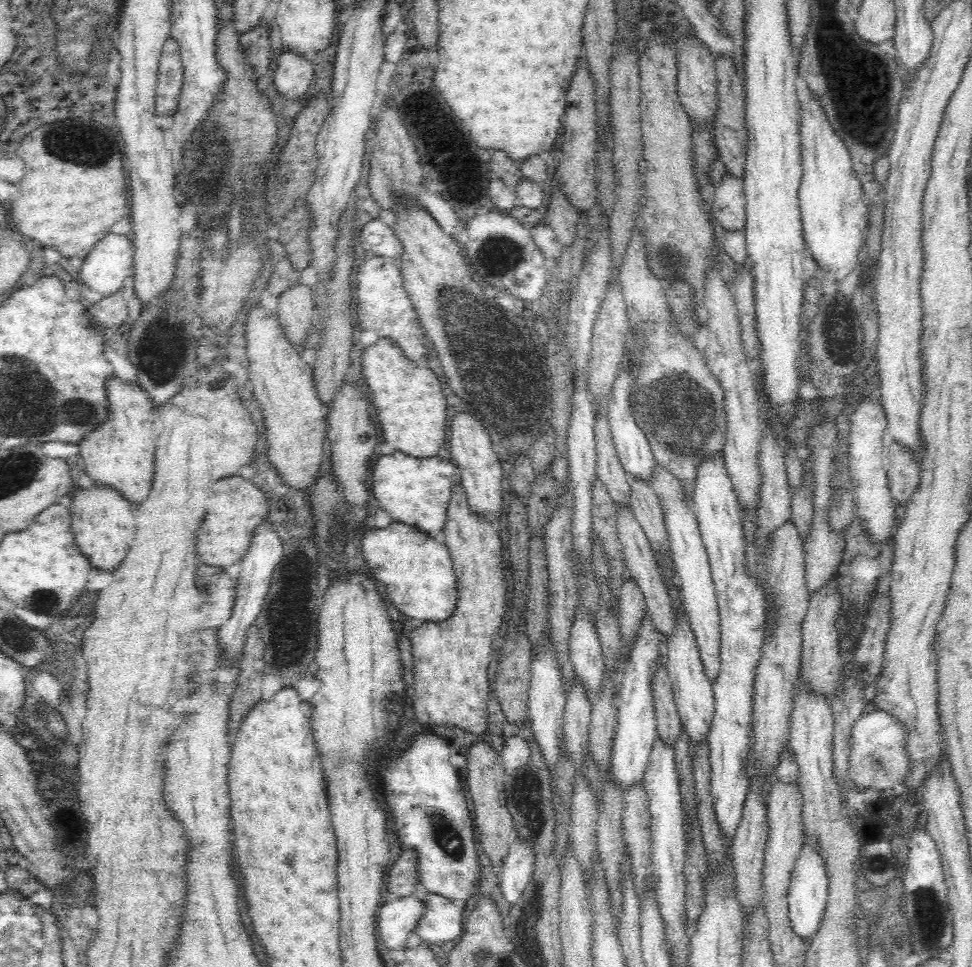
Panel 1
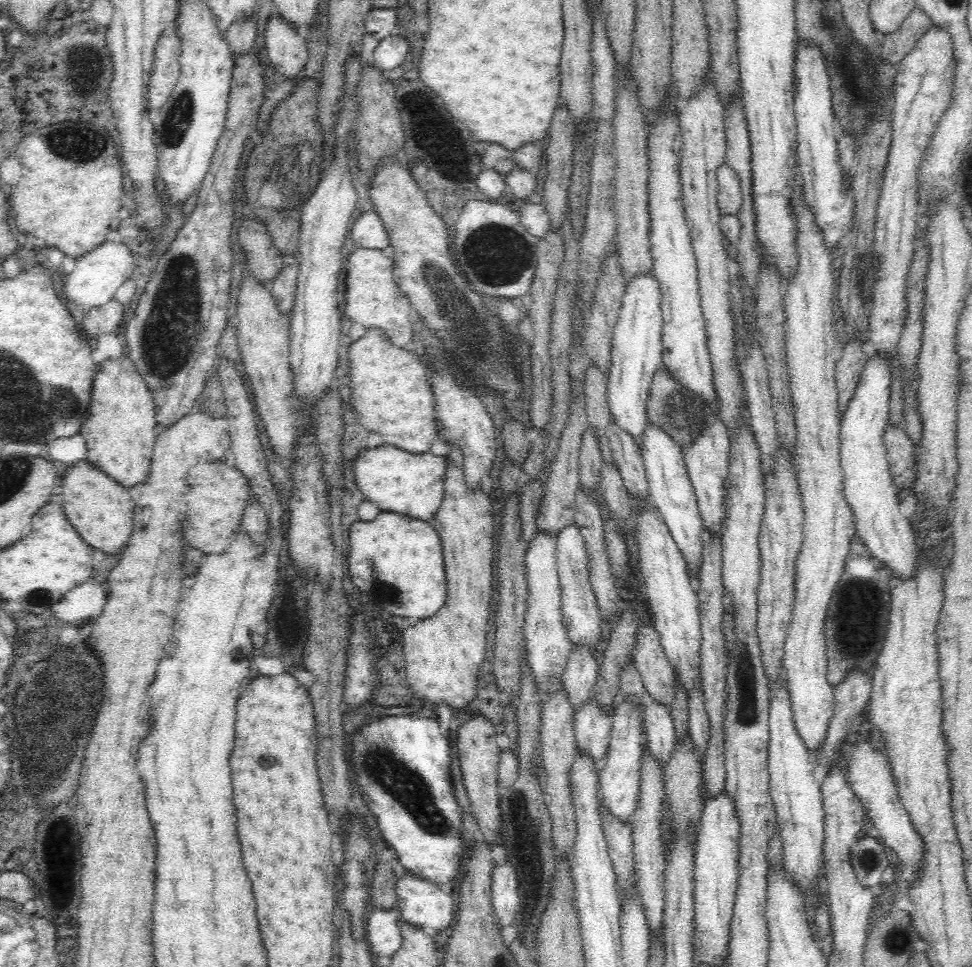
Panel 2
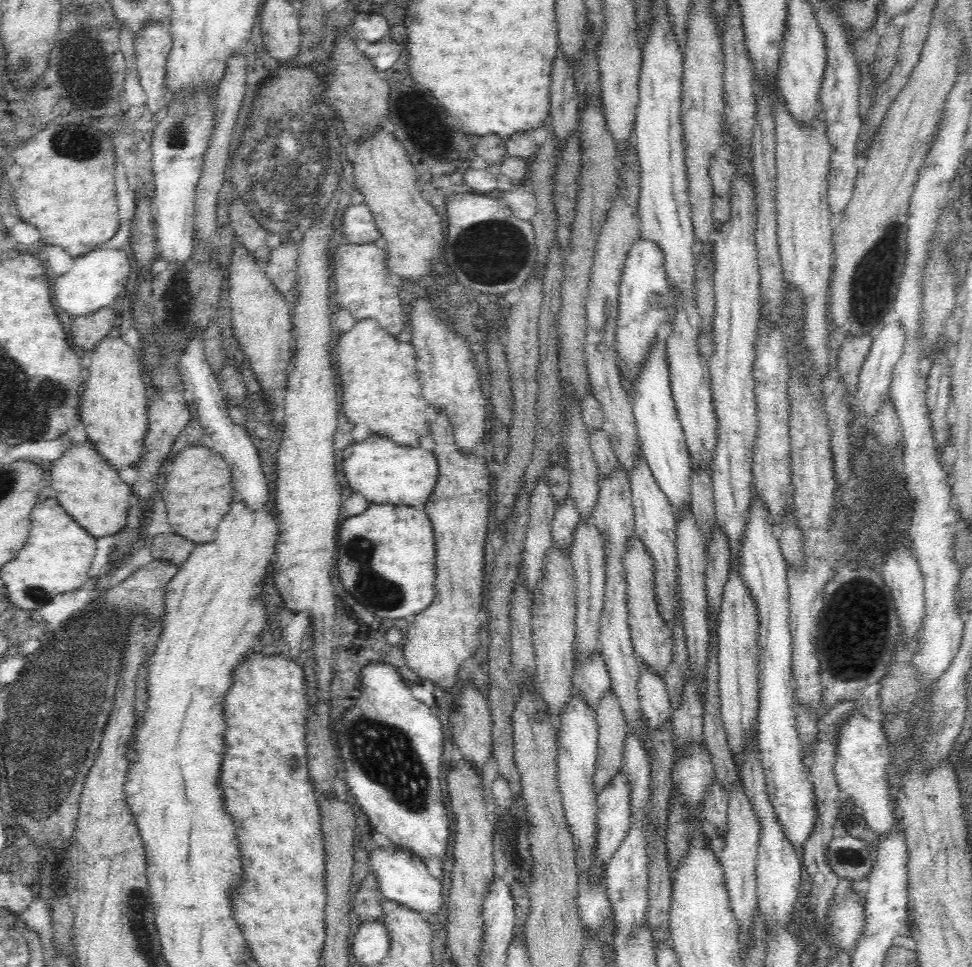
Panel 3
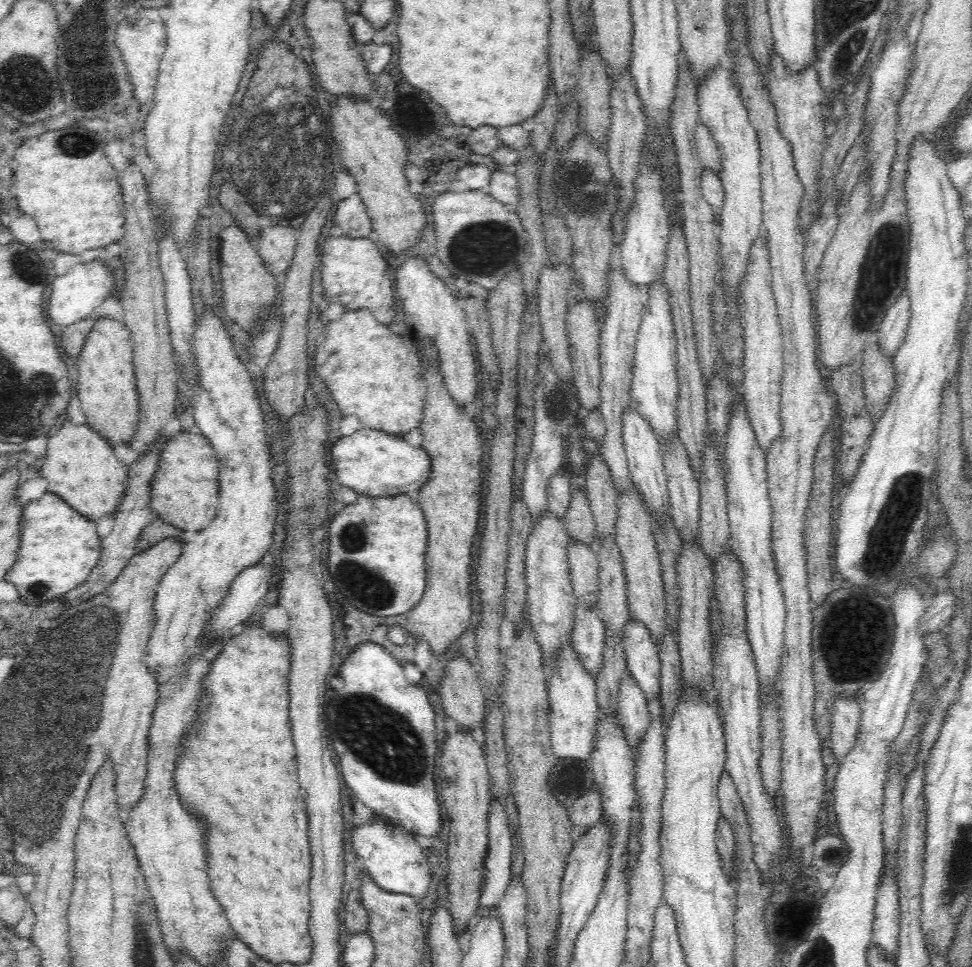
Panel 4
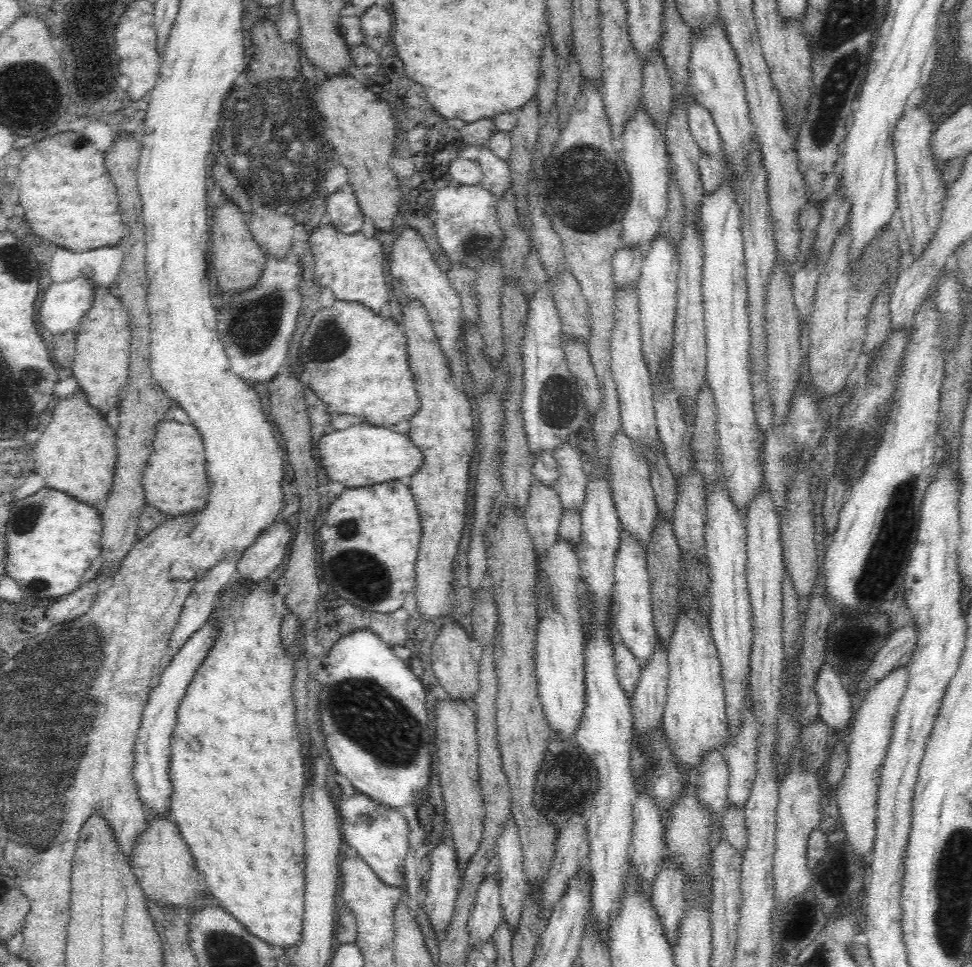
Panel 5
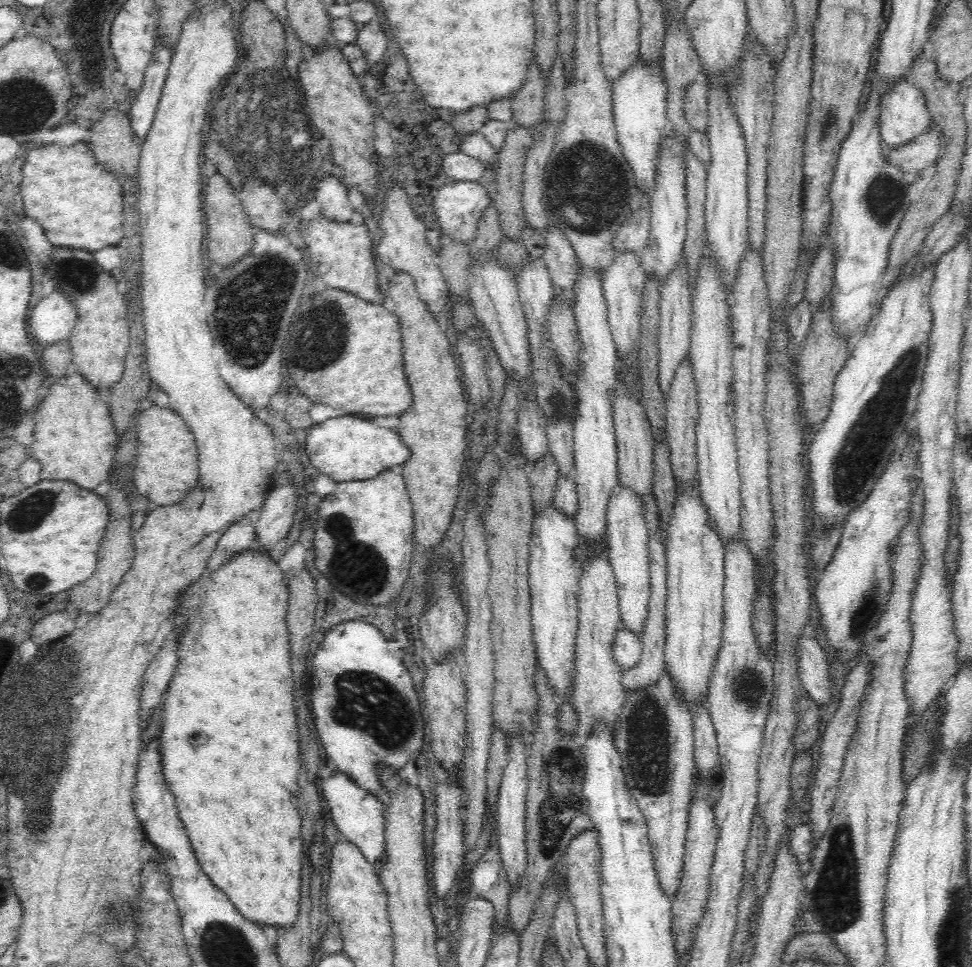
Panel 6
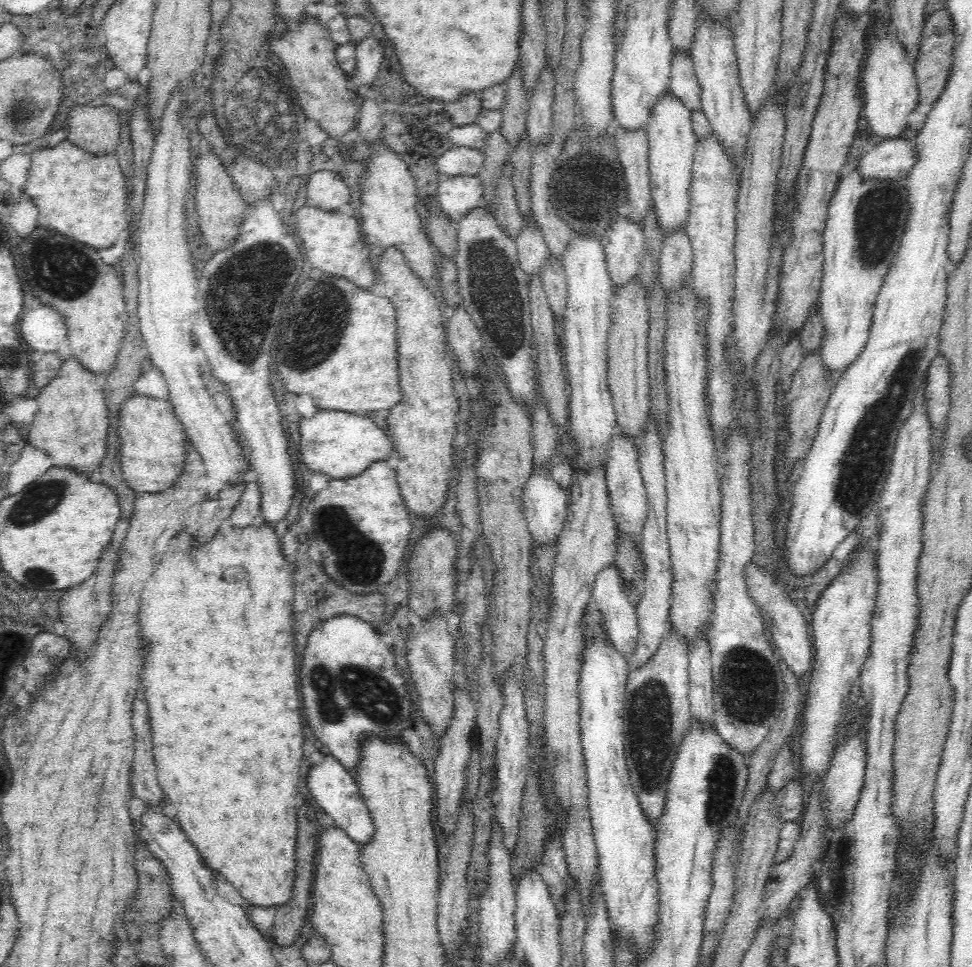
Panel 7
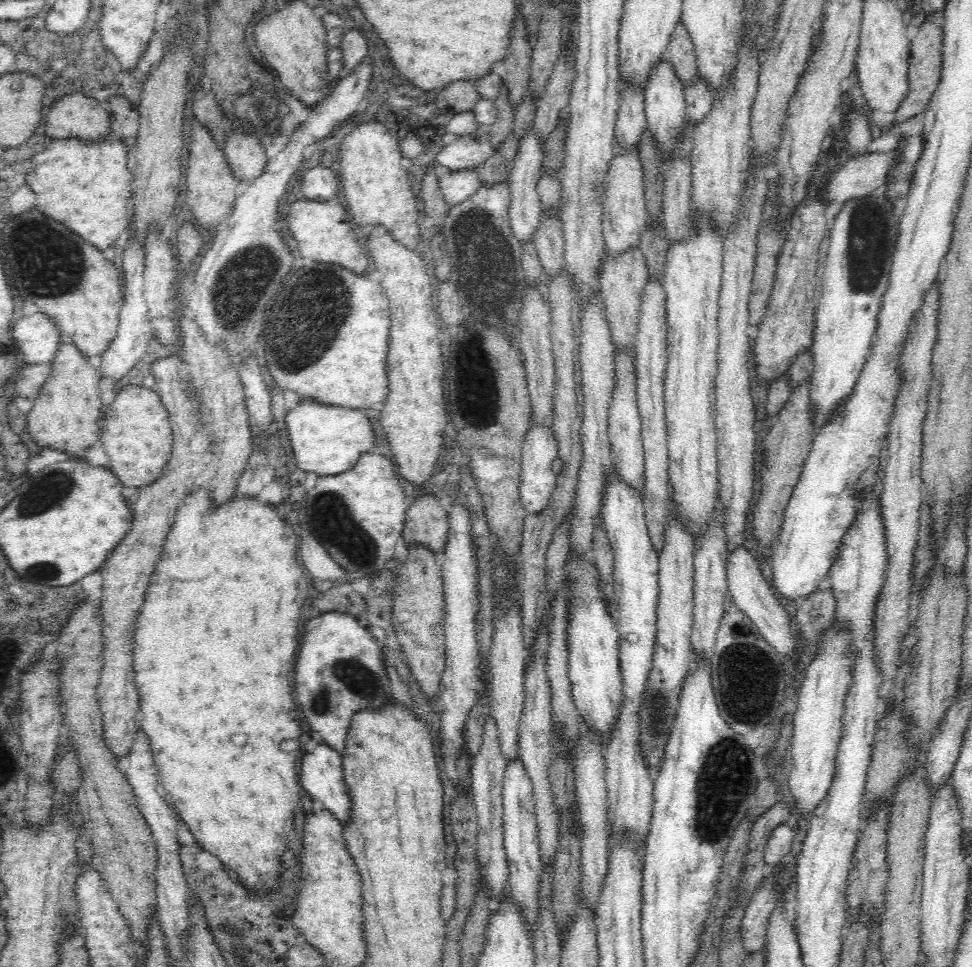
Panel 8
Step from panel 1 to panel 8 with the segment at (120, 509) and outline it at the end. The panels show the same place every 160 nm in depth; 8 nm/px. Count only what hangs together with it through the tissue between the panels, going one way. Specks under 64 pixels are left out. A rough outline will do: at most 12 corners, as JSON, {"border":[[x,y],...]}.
{"border":[[62,343],[27,412],[41,447],[82,459],[99,440],[101,376]]}

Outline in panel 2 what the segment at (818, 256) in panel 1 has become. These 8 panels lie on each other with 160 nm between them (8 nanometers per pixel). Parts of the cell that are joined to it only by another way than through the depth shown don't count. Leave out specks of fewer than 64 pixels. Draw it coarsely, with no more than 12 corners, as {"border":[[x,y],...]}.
{"border":[[797,38],[794,116],[806,203],[836,250],[852,229],[826,55]]}

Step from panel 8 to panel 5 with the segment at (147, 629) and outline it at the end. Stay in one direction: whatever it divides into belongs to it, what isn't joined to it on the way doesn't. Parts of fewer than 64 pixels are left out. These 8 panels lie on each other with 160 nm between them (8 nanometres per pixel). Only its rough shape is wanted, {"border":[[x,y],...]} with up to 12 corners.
{"border":[[222,586],[169,818],[254,936],[301,939],[290,616]]}

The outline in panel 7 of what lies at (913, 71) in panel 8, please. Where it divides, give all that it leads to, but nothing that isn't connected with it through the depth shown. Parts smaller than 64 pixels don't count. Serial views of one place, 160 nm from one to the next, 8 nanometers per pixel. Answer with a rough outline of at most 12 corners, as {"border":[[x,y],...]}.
{"border":[[927,14],[915,66],[917,106],[935,104],[953,66],[954,23]]}

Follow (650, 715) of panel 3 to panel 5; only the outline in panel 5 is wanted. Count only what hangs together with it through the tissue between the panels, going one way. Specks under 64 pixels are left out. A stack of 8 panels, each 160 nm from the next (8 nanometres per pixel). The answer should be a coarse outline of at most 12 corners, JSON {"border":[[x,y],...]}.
{"border":[[621,530],[614,630],[642,665],[652,656],[647,545]]}

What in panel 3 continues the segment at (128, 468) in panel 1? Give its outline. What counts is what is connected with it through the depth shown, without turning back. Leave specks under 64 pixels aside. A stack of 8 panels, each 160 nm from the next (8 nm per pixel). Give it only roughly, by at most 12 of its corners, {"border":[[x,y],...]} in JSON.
{"border":[[106,334],[90,354],[79,418],[116,469],[148,428],[138,349]]}

